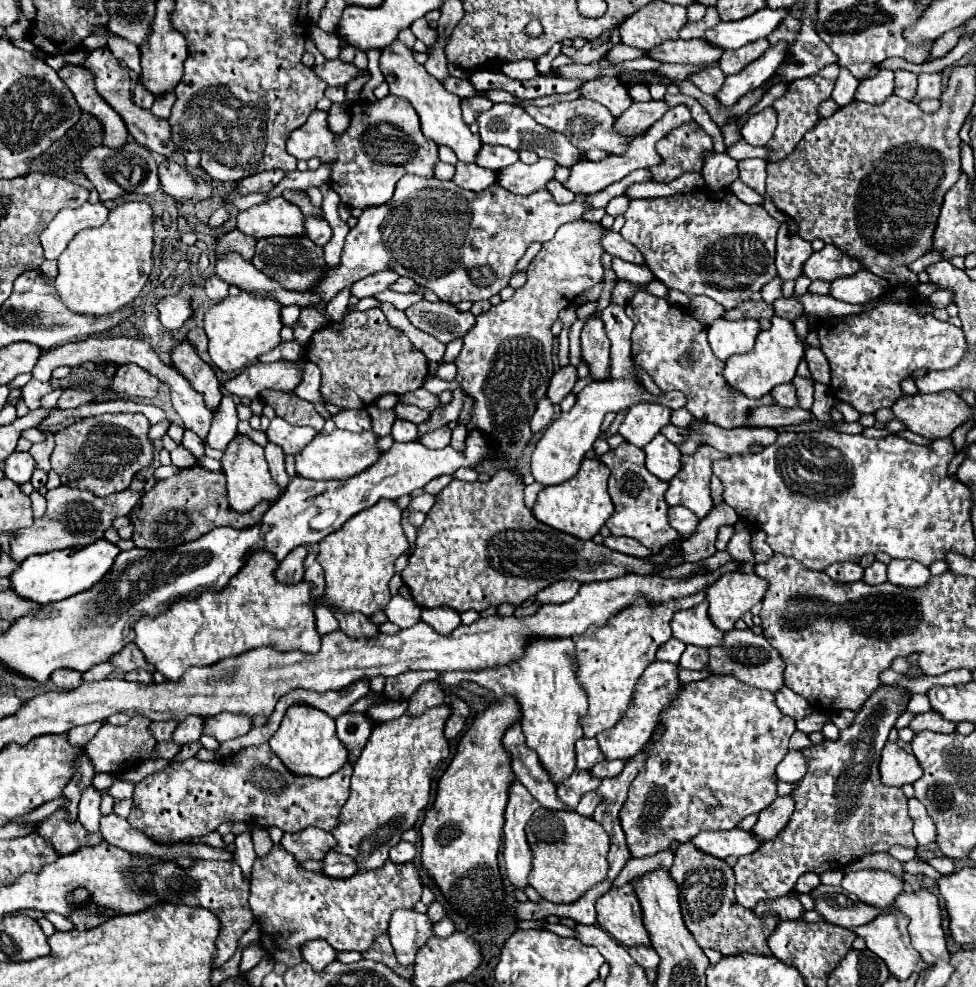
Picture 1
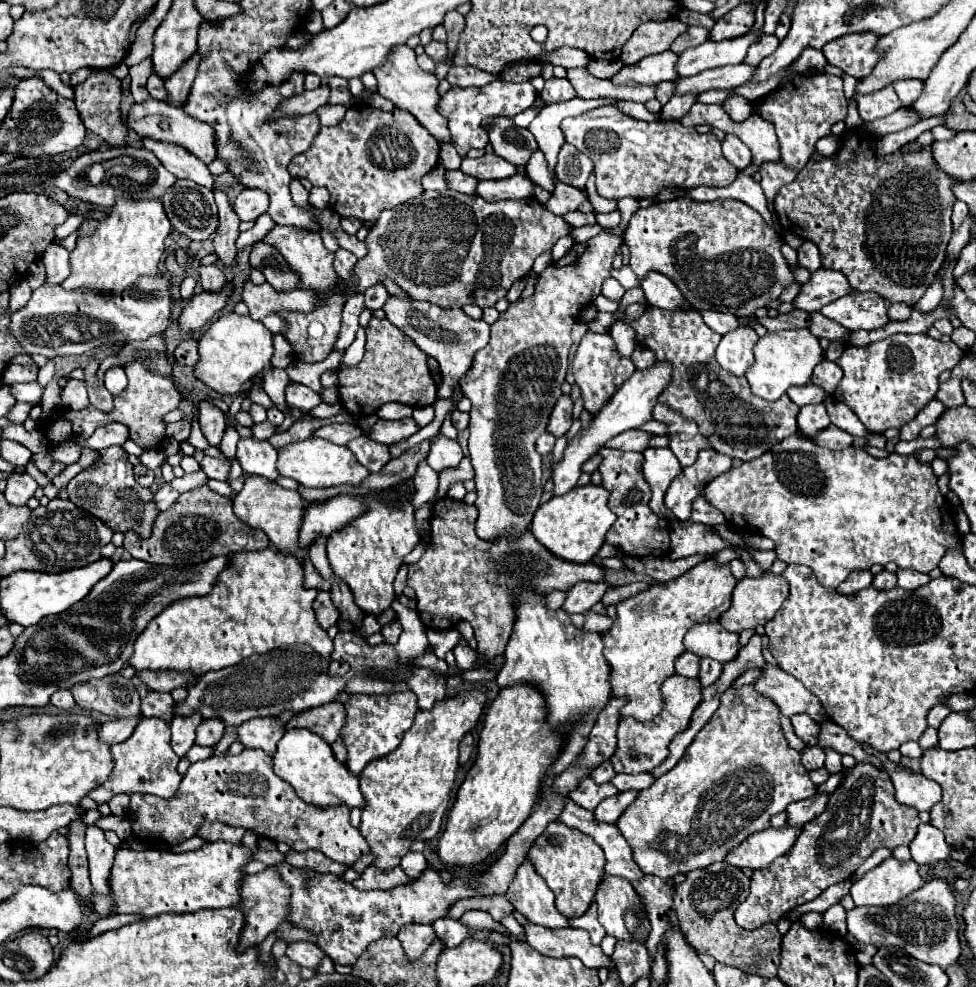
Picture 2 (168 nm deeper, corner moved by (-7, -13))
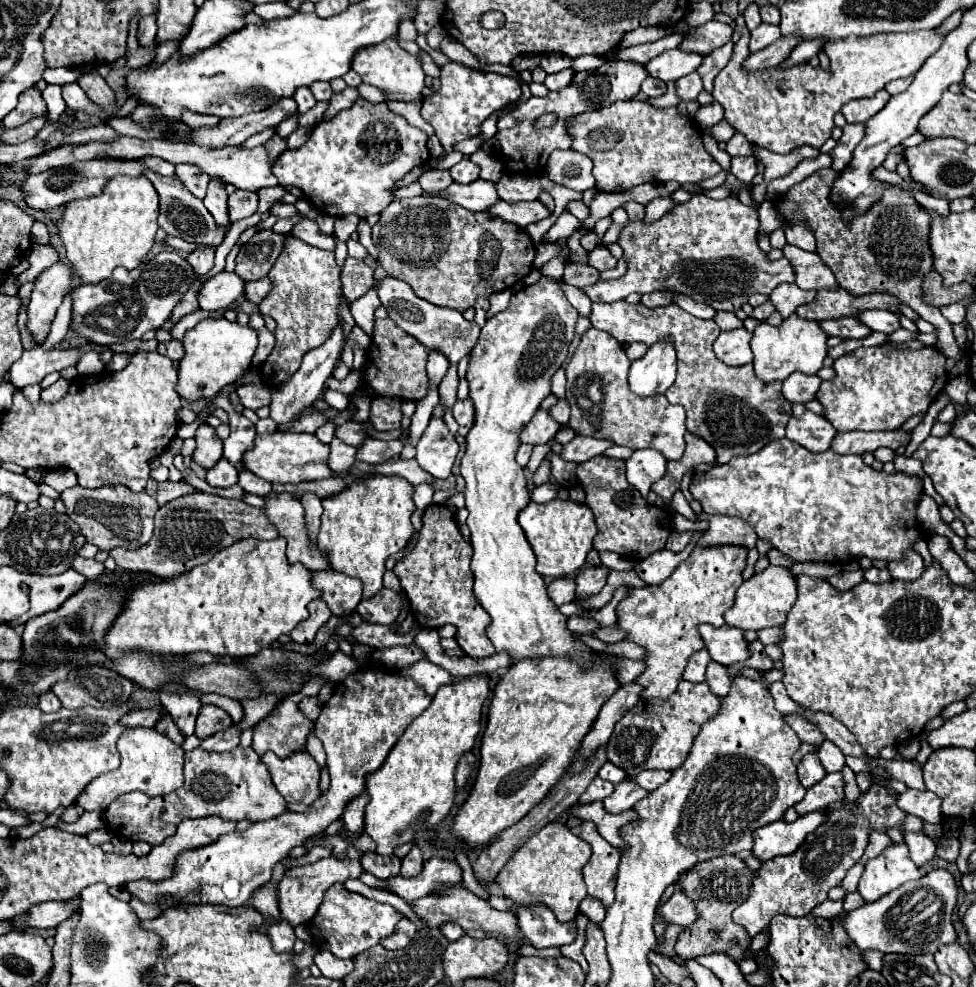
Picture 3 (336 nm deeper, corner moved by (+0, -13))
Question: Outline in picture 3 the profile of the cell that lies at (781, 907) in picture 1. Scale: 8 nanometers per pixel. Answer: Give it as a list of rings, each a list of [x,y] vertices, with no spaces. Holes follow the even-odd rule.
[[[826,900],[826,902],[818,904],[818,906],[812,910],[812,916],[816,916],[816,918],[832,918],[832,916],[838,916],[840,912],[842,912],[842,902],[840,902],[840,900],[838,900],[838,902]]]

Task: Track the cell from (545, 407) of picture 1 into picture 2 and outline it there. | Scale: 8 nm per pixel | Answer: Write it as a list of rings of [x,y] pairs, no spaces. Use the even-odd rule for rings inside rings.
[[[541,434],[541,436],[537,438],[537,442],[535,442],[535,450],[537,450],[541,456],[549,454],[549,452],[553,450],[553,446],[555,446],[555,436],[553,436],[553,434]]]

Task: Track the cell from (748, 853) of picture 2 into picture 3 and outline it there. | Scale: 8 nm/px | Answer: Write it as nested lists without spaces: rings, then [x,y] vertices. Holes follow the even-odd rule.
[[[810,812],[806,816],[800,816],[796,822],[772,822],[768,826],[762,826],[752,832],[754,846],[750,854],[758,860],[770,860],[774,856],[786,856],[792,854],[810,834],[818,828],[818,824],[824,822],[824,812]]]

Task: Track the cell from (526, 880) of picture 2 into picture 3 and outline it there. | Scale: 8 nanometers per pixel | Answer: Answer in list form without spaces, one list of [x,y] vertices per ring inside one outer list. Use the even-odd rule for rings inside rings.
[[[514,904],[514,910],[518,916],[520,930],[534,948],[564,946],[576,938],[574,920],[562,924],[556,918],[556,914],[552,914],[552,910],[548,910],[542,904],[534,904],[534,906]]]

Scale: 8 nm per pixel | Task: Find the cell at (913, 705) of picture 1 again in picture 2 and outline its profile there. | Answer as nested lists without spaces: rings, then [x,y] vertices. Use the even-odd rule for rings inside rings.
[[[935,706],[935,710],[931,710],[931,714],[927,716],[927,722],[929,722],[929,726],[933,726],[933,728],[939,728],[941,726],[941,722],[947,718],[947,714],[951,712],[951,708],[949,706]]]

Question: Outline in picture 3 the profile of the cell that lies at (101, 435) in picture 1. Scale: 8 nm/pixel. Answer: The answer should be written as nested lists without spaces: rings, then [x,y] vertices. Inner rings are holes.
[[[78,486],[66,488],[60,494],[68,516],[76,524],[80,524],[82,534],[86,536],[86,542],[98,546],[100,550],[112,550],[116,546],[138,550],[152,538],[154,530],[154,514],[158,512],[158,502],[148,496],[146,492],[132,492],[126,486],[102,486],[100,490],[88,490]]]

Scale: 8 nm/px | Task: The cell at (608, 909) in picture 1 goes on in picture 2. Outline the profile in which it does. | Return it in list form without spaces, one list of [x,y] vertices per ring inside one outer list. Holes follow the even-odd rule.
[[[605,874],[599,882],[599,888],[595,892],[595,904],[599,910],[599,922],[607,930],[607,934],[619,938],[647,938],[649,936],[649,922],[645,918],[645,926],[639,926],[635,934],[629,934],[623,922],[623,910],[625,908],[637,908],[639,896],[631,882],[627,878]]]

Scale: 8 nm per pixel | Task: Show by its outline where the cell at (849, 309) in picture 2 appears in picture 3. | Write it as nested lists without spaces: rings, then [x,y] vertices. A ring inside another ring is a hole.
[[[866,310],[866,314],[856,314],[856,318],[860,322],[864,322],[864,326],[878,330],[878,332],[884,332],[884,334],[890,334],[890,332],[900,328],[898,316],[888,312],[888,310]]]

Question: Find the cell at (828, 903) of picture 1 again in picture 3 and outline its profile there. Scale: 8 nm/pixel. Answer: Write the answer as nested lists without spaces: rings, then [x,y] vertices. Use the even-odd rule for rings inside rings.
[[[932,870],[920,880],[906,882],[900,886],[900,890],[894,890],[892,894],[886,894],[884,898],[864,904],[856,910],[842,912],[840,924],[848,932],[848,936],[854,940],[854,944],[860,950],[880,950],[880,952],[898,952],[898,954],[936,954],[940,946],[948,946],[956,942],[956,930],[952,926],[952,910],[958,900],[958,886],[954,882],[954,876],[948,870]]]

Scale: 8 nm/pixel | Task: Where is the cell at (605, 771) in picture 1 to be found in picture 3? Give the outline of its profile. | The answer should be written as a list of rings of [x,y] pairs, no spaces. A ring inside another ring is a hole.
[[[646,770],[646,772],[640,772],[636,776],[630,776],[632,782],[636,782],[638,786],[642,786],[644,790],[656,790],[660,784],[664,784],[668,778],[670,778],[670,772],[668,770]]]

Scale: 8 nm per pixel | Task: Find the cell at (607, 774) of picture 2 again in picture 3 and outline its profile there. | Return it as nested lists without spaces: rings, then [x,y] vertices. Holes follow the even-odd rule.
[[[606,762],[606,764],[598,770],[598,776],[600,776],[602,780],[608,780],[608,782],[612,782],[612,784],[618,784],[618,782],[622,782],[622,780],[626,778],[626,772],[624,772],[622,768],[614,766],[612,762]]]

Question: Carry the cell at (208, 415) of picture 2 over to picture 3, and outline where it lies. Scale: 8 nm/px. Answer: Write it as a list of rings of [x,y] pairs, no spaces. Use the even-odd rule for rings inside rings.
[[[200,424],[194,440],[196,440],[194,460],[206,470],[212,468],[222,458],[222,440],[216,436],[210,424]]]

